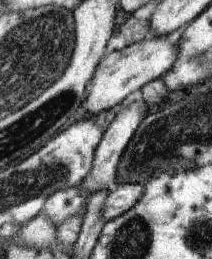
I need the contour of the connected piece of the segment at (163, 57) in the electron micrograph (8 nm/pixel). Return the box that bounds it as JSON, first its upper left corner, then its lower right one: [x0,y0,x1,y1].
[84,27,186,114]

